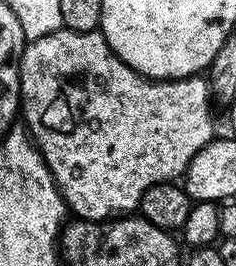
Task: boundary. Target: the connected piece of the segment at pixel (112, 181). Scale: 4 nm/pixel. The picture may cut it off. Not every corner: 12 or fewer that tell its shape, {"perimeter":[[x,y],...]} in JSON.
{"perimeter":[[100,31],[27,41],[20,117],[75,218],[133,214],[216,137],[205,76]]}

